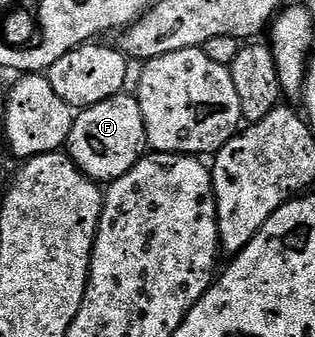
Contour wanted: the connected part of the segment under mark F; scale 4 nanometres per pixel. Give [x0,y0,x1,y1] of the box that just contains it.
[65,93,147,184]

